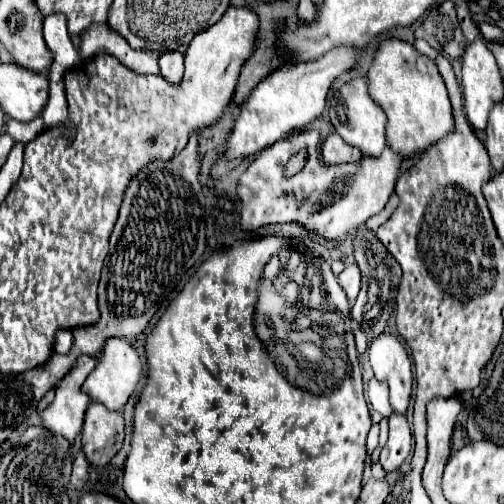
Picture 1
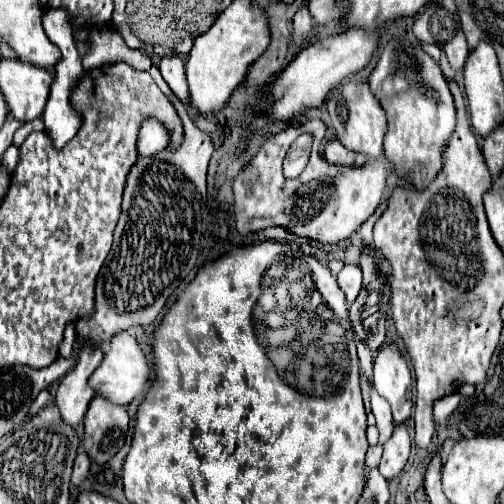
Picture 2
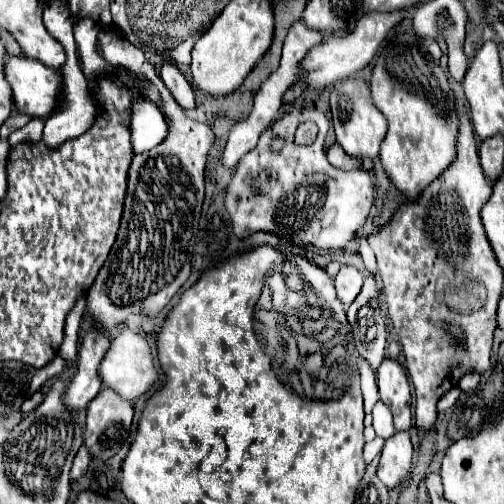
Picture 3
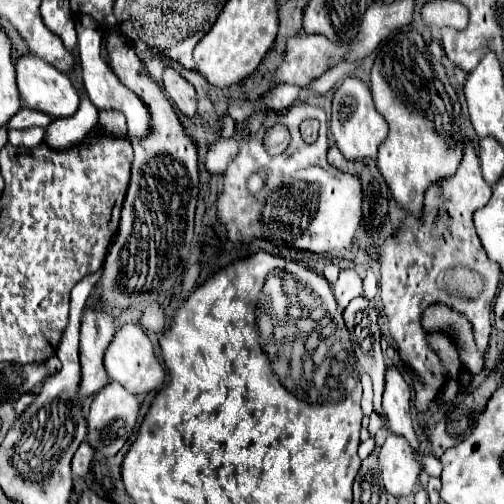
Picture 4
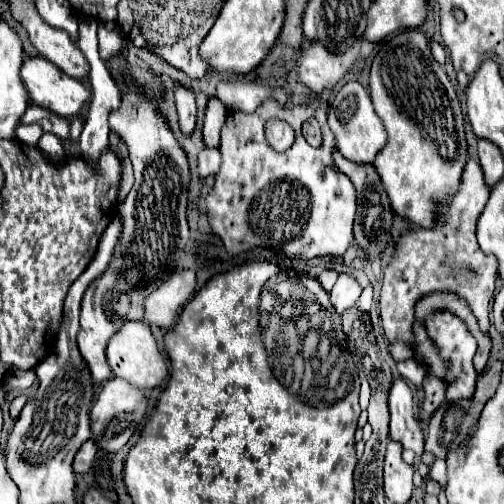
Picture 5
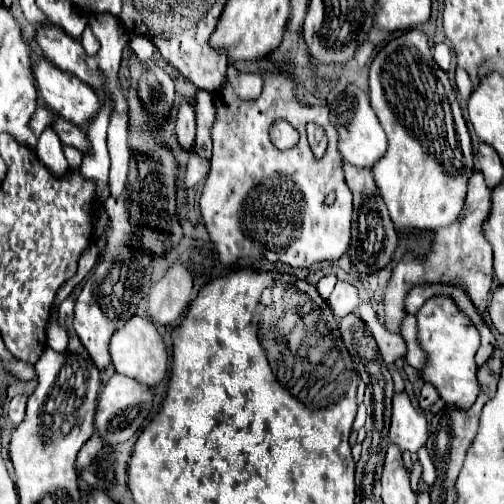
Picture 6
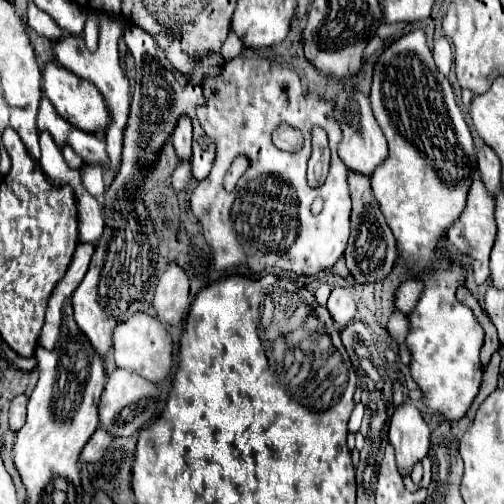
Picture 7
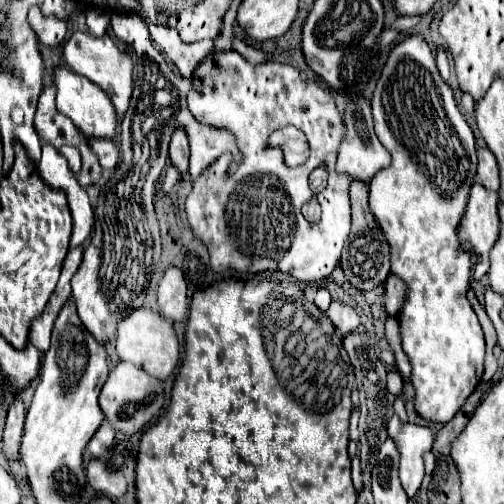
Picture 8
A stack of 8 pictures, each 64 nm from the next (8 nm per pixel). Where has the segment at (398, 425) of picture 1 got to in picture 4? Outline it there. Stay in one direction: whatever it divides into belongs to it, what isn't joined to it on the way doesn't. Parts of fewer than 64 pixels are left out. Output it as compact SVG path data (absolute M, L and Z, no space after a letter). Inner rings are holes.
M388 434L384 446L378 450L378 468L386 490L394 496L408 496L420 474L420 464L416 462L412 448L402 436Z

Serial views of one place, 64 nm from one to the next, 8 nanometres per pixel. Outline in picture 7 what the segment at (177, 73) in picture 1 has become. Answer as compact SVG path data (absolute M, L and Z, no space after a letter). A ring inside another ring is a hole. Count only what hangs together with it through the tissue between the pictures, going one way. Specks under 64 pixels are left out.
M186 114L176 124L172 140L174 140L174 148L176 148L178 158L190 160L190 156L192 156L192 120Z

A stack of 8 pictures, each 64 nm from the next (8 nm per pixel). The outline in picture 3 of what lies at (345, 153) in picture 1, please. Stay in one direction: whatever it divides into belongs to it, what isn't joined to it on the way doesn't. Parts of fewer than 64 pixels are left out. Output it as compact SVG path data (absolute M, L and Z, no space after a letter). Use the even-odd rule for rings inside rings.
M332 144L328 148L328 162L340 170L354 170L354 168L364 168L364 158L356 156L346 156L344 148L340 144Z

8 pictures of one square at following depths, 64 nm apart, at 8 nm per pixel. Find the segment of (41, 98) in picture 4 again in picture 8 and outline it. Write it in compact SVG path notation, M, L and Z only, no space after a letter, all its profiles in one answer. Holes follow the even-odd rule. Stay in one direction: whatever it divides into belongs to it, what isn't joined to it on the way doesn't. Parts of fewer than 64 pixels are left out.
M56 66L52 70L52 86L56 88L56 108L60 114L68 116L80 132L90 138L116 138L118 134L118 116L110 98L88 78L72 72L66 66Z

